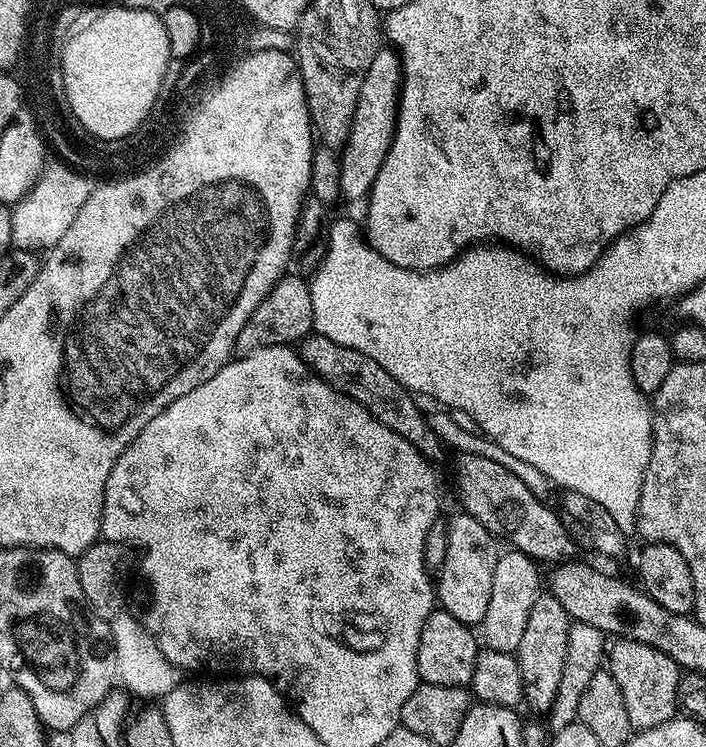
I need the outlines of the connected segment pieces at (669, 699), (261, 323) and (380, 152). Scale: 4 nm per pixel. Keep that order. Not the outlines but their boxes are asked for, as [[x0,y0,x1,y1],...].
[[606,638,682,730],[234,274,314,357],[338,47,401,201]]

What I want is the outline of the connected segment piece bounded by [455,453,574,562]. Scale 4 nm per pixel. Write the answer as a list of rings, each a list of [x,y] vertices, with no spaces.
[[[466,453],[457,455],[455,459],[456,484],[460,487],[460,504],[464,507],[461,509],[467,515],[478,518],[492,537],[504,539],[505,545],[524,552],[537,562],[560,562],[571,557],[568,555],[572,552],[574,540],[565,521],[558,514],[556,517],[543,499],[535,497],[521,479],[488,458]]]

